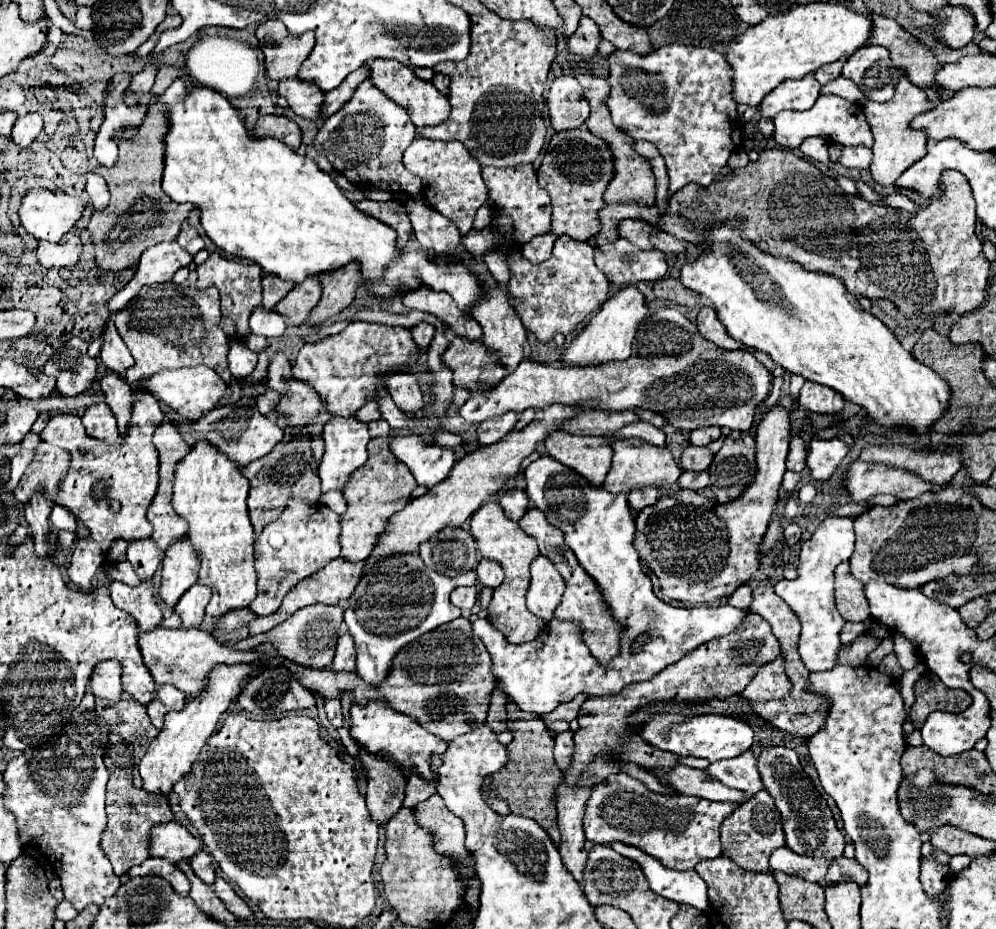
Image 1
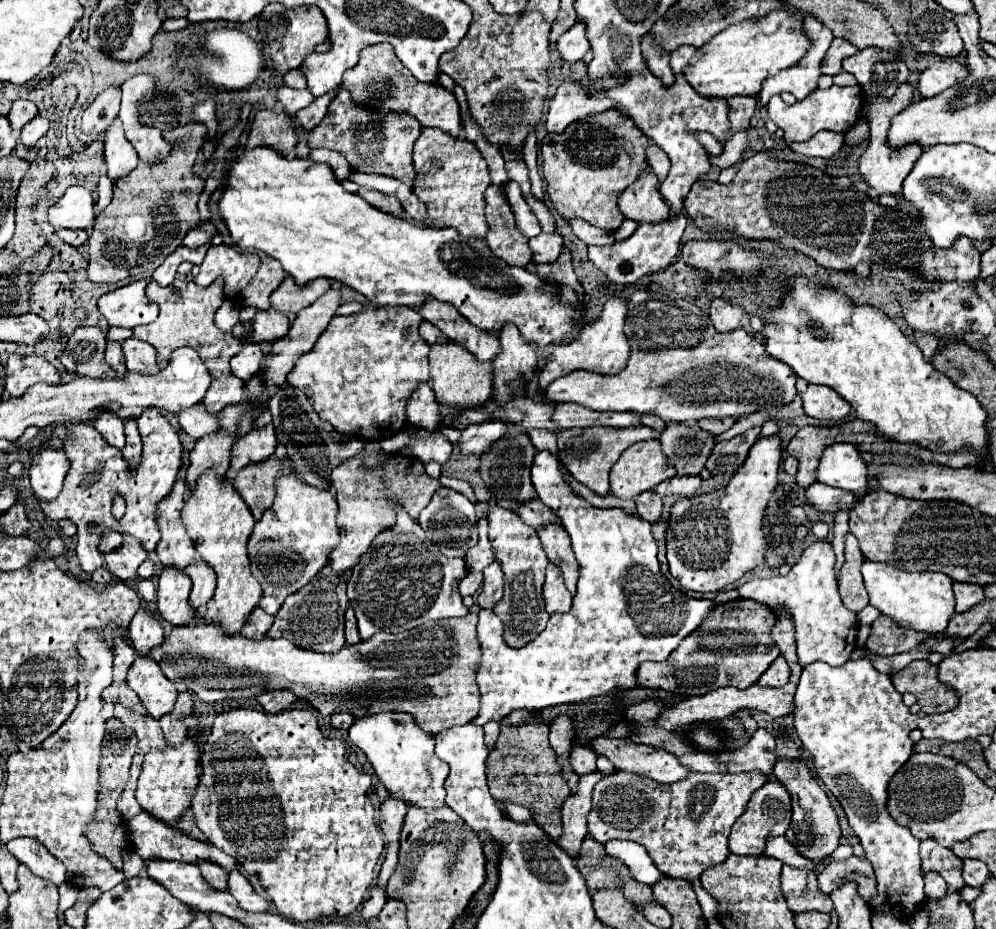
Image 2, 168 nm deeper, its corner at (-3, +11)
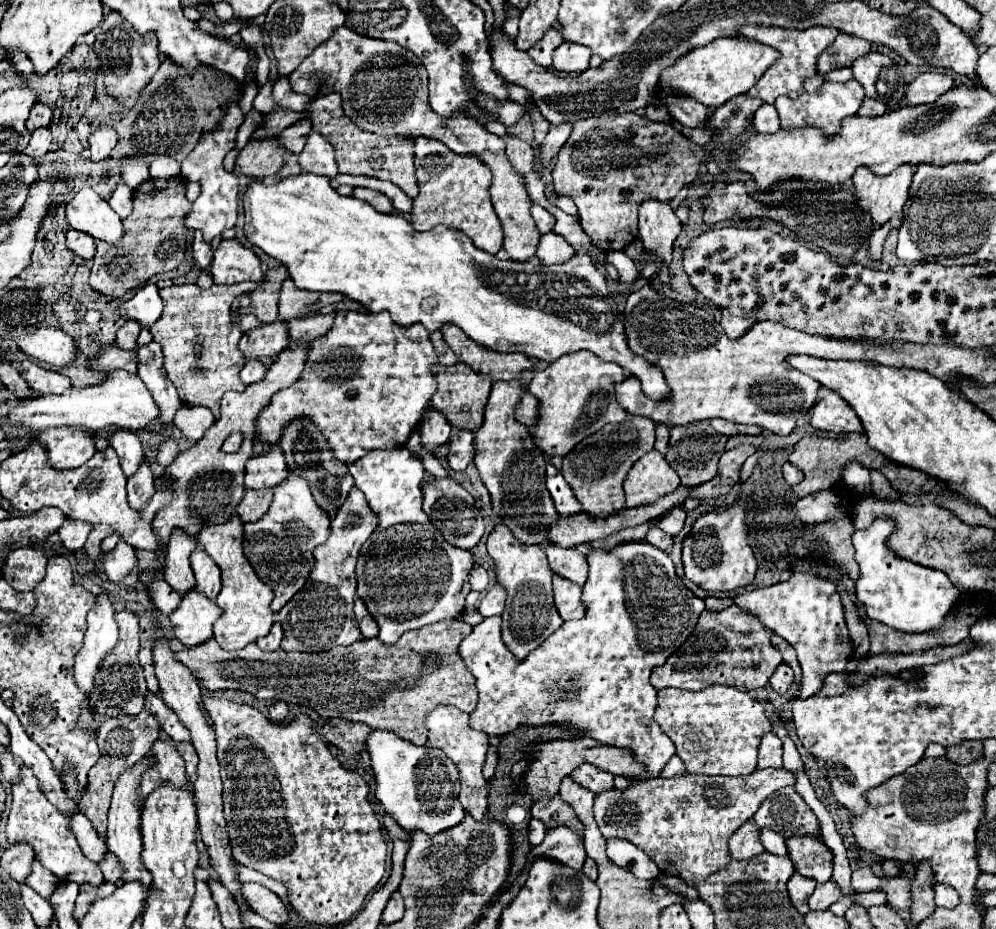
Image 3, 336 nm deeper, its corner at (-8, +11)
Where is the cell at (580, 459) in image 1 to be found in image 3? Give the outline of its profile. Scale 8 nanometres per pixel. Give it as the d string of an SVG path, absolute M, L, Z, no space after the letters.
M630 415L626 421L616 425L606 425L602 431L586 437L578 443L566 457L562 465L562 475L572 487L576 499L582 505L582 511L600 519L616 515L624 505L624 489L622 481L630 471L630 465L638 461L638 457L646 455L654 449L654 423L646 417Z

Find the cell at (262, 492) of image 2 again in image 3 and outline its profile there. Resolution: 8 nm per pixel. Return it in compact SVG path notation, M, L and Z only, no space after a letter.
M264 489L264 491L246 491L244 499L238 503L236 515L248 523L248 521L258 521L260 517L266 515L268 507L272 501L272 489Z

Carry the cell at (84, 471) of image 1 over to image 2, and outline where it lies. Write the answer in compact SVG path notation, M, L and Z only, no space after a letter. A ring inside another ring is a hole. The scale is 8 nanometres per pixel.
M145 409L145 413L141 413L139 417L139 433L145 447L145 459L137 469L129 469L123 453L117 447L109 445L93 425L67 425L67 431L69 437L65 439L65 455L69 457L71 467L65 475L63 491L55 501L39 505L47 517L55 521L71 519L77 525L77 557L81 569L91 575L95 569L101 567L99 541L107 529L113 529L121 535L131 535L141 541L145 551L155 551L161 537L155 523L155 507L171 491L177 471L181 467L183 447L177 431L169 425L159 409ZM115 493L121 493L127 499L127 513L121 519L115 519L111 515L111 499ZM89 523L97 525L93 533L87 529Z

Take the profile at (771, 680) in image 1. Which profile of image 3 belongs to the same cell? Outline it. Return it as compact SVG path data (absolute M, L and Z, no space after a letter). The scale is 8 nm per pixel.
M782 663L782 665L778 665L776 673L770 677L770 687L772 687L776 693L786 693L786 691L790 689L792 681L794 681L792 669L790 669L786 663Z

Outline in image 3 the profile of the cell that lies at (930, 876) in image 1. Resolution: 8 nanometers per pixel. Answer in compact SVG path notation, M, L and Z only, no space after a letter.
M938 883L934 887L936 891L936 905L938 907L946 907L946 909L954 909L958 905L958 893L954 887L950 885L944 885L944 883Z

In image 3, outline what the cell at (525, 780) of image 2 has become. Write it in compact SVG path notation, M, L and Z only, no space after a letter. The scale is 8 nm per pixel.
M556 795L552 799L542 797L540 801L536 801L532 805L532 817L540 819L546 825L546 829L554 829L554 827L564 825L564 827L572 829L574 833L578 833L578 837L582 841L582 823L578 821L574 809L560 799L560 795Z

